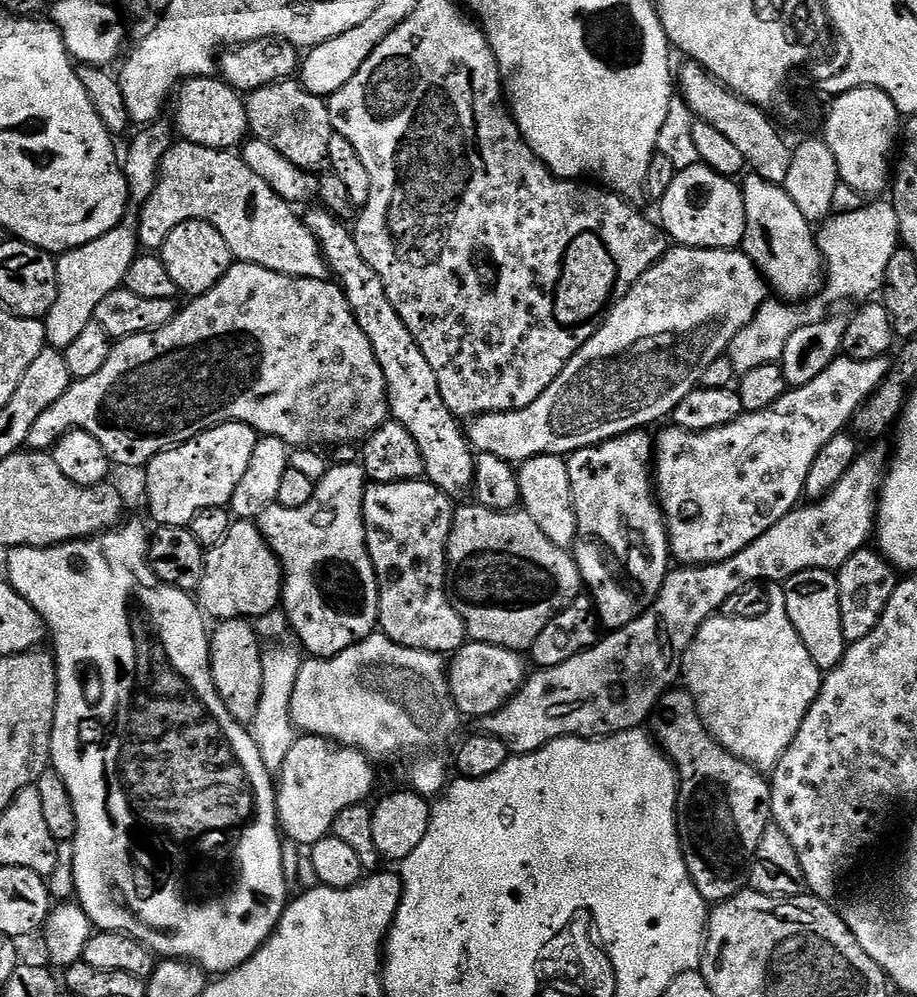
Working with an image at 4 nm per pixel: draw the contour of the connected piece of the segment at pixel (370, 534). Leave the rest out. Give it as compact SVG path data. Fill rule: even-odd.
M427 478L406 482L369 483L364 489L364 525L366 542L376 581L380 587L379 631L407 648L423 652L454 654L469 639L466 626L448 601L446 573L448 570L448 539L452 529L453 497L438 490Z

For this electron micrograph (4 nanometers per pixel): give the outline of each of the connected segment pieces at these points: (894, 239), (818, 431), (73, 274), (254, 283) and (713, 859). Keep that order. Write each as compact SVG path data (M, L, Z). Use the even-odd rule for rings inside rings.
M891 203L861 206L852 212L838 212L829 215L819 225L818 243L821 257L826 258L826 275L823 287L815 294L799 302L781 302L769 298L752 316L752 320L730 342L727 355L737 374L743 374L758 366L780 364L784 359L786 342L802 326L827 320L830 313L843 300L856 299L864 302L881 291L886 278L886 265L894 258L897 248L901 247L900 223L898 214Z
M841 355L832 360L830 366L826 366L826 370L822 370L822 374L818 374L818 378L814 378L814 382L806 382L806 386L785 392L782 398L778 398L778 402L774 402L774 406L770 406L766 410L745 412L734 422L705 432L691 432L685 428L668 426L661 436L657 435L654 440L654 487L664 513L664 523L668 525L668 546L671 555L675 559L677 556L680 559L679 563L684 566L717 564L746 550L746 546L750 546L750 542L762 538L762 534L766 534L766 530L770 530L770 526L774 526L782 518L786 518L786 514L790 514L793 508L801 503L806 486L806 474L810 474L810 466L814 462L814 458L818 458L818 450L822 450L822 446L826 446L826 442L830 442L830 438L834 438L851 425L852 416L858 410L858 406L862 406L865 400L874 395L876 389L880 387L880 383L892 371L894 364L893 361L890 361L888 356L879 356L869 360L851 360L848 356Z
M152 122L132 140L128 148L128 161L123 161L124 177L128 183L130 203L124 219L114 230L102 234L102 238L94 238L94 242L86 242L86 246L78 246L74 250L63 253L56 261L58 270L58 298L54 298L54 306L50 306L48 315L43 317L44 329L48 335L48 344L63 350L70 342L78 339L78 334L86 330L86 326L96 319L98 302L106 298L114 290L122 287L126 278L126 270L130 270L130 262L138 255L138 233L140 230L140 209L154 192L154 186L160 177L160 163L174 143L174 128L171 123Z
M236 262L218 282L218 286L211 288L205 296L189 299L187 303L188 305L185 308L183 305L177 311L175 318L166 326L146 334L134 334L130 338L119 341L113 347L110 358L106 358L102 370L98 370L98 374L73 382L66 390L66 394L62 394L62 398L58 398L58 402L50 406L50 410L38 414L38 422L34 422L34 426L30 429L27 447L33 452L48 452L71 428L81 428L94 434L94 438L102 442L102 450L106 450L113 465L120 467L121 464L124 468L143 469L157 454L165 452L167 448L185 444L190 438L219 424L229 424L231 420L240 420L244 424L249 424L260 436L282 438L289 446L324 446L320 444L352 446L367 440L371 432L378 430L378 426L382 426L384 421L389 419L388 383L382 374L382 366L378 366L374 346L370 346L370 338L362 334L362 326L358 326L340 285L331 279L298 278L278 274L262 266Z
M673 690L665 694L656 704L656 711L650 717L651 735L664 752L664 755L672 761L672 765L676 767L676 775L680 777L680 793L678 794L678 802L676 803L676 823L680 825L680 838L686 845L687 851L691 854L685 855L684 861L688 867L690 878L694 882L694 886L698 890L698 894L702 894L702 898L708 901L709 905L715 906L722 903L723 900L734 898L740 892L745 891L749 887L750 877L752 875L752 861L756 858L758 850L758 842L762 842L762 834L768 825L773 823L772 818L772 785L769 777L761 772L759 768L748 764L742 758L738 758L734 754L730 754L722 747L717 740L711 736L706 730L706 726L702 722L702 718L696 709L694 698L686 690Z

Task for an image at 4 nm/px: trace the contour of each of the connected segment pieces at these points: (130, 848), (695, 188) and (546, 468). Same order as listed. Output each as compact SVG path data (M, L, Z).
M132 520L121 523L115 530L109 530L94 536L89 536L86 540L72 540L69 544L57 544L54 548L14 548L7 553L8 573L6 579L11 584L12 589L38 614L44 619L44 626L47 635L50 637L51 647L54 649L56 657L56 681L58 690L56 691L56 713L54 714L54 730L52 731L52 762L51 767L56 769L58 774L62 774L62 782L66 782L66 790L70 790L70 798L74 802L74 814L78 814L78 830L76 837L70 842L72 848L72 884L76 887L75 899L80 908L88 915L93 929L101 932L120 932L123 936L134 938L140 944L147 946L153 954L160 958L175 958L177 960L191 960L193 964L204 969L209 974L223 974L233 972L238 966L242 966L252 957L254 953L270 938L270 934L278 926L282 918L284 909L290 903L290 886L283 877L282 870L282 829L280 819L276 813L276 784L274 783L273 773L268 772L266 765L262 762L262 754L259 746L256 745L254 735L245 725L240 724L226 710L222 698L218 698L218 690L214 686L212 677L212 655L208 652L210 643L210 628L206 623L206 617L197 601L191 595L158 578L154 570L148 564L148 542L150 539L150 528L147 528L140 520Z
M696 163L677 171L670 190L658 202L659 223L677 245L685 248L727 248L736 250L744 243L746 206L741 185L731 176L718 174Z
M535 456L519 465L516 477L523 511L538 522L538 530L542 530L554 546L571 549L576 543L576 511L567 459L563 456Z

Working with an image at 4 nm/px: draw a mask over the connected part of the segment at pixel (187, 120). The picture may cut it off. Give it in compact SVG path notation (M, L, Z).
M215 75L195 76L193 80L183 81L175 96L174 128L183 139L189 140L191 144L207 148L236 150L249 139L245 97L236 89L231 88L223 78L217 78Z

